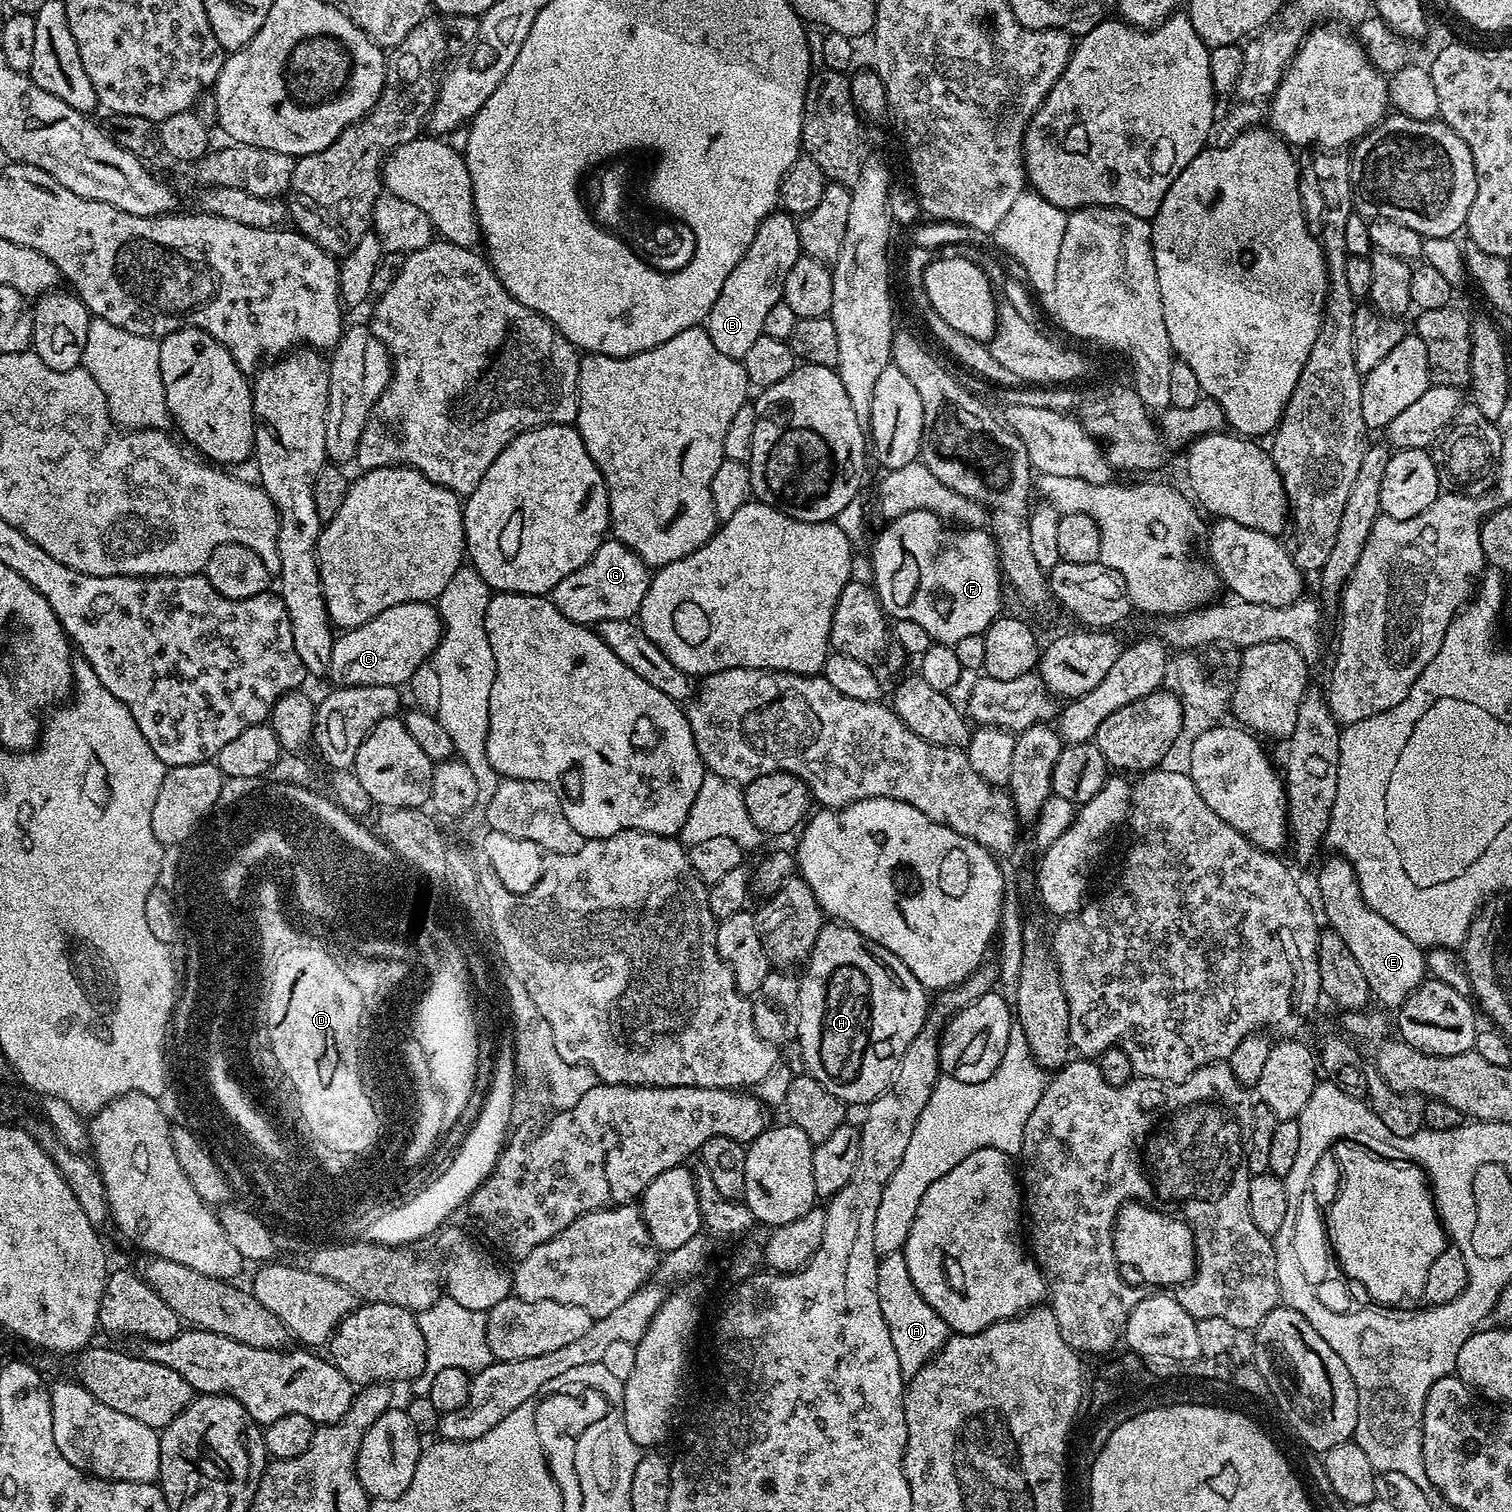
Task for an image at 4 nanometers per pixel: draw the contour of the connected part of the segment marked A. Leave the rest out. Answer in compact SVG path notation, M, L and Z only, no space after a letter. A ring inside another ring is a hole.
M903 1251L889 1252L879 1257L876 1265L878 1270L878 1306L882 1310L882 1318L886 1318L886 1330L890 1330L890 1342L894 1342L894 1354L898 1354L898 1366L906 1378L918 1374L922 1366L927 1364L940 1351L950 1335L948 1323L937 1314L918 1294L910 1274L906 1270Z

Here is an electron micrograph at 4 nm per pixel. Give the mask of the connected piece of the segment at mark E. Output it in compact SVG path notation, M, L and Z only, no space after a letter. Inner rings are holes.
M1343 858L1332 859L1336 860L1326 861L1316 876L1316 888L1320 891L1320 904L1324 907L1325 918L1328 919L1327 927L1335 930L1342 938L1342 942L1346 942L1350 954L1354 954L1354 958L1362 970L1362 975L1370 986L1375 1003L1385 1004L1385 1006L1380 1005L1385 1009L1399 1009L1400 1005L1404 1003L1404 999L1426 979L1425 949L1410 942L1410 938L1406 938L1406 934L1402 934L1402 930L1398 930L1390 922L1386 922L1386 918L1382 918L1380 914L1369 907L1362 898L1362 892L1356 881L1356 872L1347 860Z

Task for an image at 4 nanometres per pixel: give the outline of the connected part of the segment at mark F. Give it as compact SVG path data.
M926 509L902 514L896 520L889 519L884 525L870 554L873 566L871 583L880 601L887 601L887 596L892 599L891 615L896 620L918 622L918 626L926 629L926 634L930 634L930 638L937 644L954 646L962 642L962 638L983 636L996 617L1001 615L1000 599L1004 596L1000 589L1002 569L995 539L979 528L949 526Z

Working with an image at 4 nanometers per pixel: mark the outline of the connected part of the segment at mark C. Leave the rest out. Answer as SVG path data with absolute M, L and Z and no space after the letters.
M402 602L382 610L370 622L341 631L332 645L331 671L341 676L347 687L407 685L411 676L426 663L439 646L444 624L437 609L428 602Z

